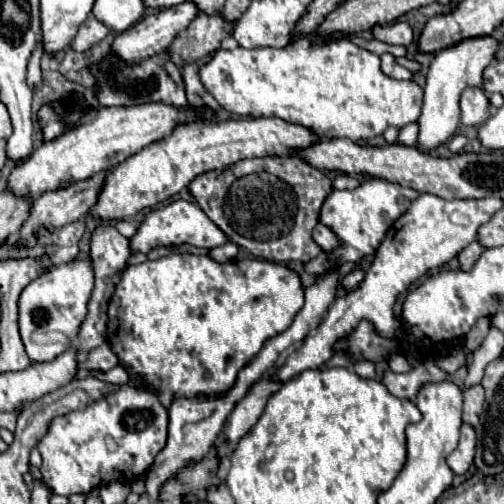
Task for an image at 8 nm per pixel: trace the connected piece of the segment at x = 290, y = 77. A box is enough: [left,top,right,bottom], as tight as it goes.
[200,35,422,143]

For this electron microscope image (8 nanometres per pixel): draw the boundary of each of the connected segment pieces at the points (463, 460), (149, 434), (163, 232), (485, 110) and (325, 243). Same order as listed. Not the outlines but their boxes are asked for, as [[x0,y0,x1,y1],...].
[[446,425,476,475],[38,385,168,495],[130,201,228,253],[460,87,490,125],[312,225,336,249]]

